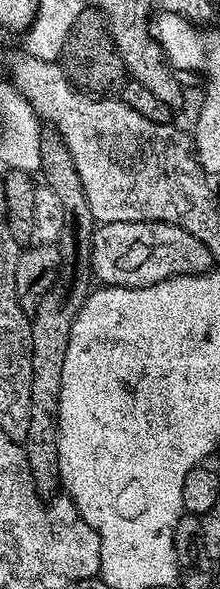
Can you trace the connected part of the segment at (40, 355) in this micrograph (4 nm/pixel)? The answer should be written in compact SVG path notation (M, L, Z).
M48 133L41 141L41 167L43 186L49 187L62 204L64 232L60 234L60 277L51 296L38 304L31 314L32 325L32 380L30 381L30 426L23 441L24 452L30 461L36 489L41 496L52 497L58 491L58 401L62 389L62 361L66 361L66 345L70 345L70 329L74 317L88 300L94 287L92 274L92 233L98 224L90 213L82 177L74 165L74 157L60 136Z

